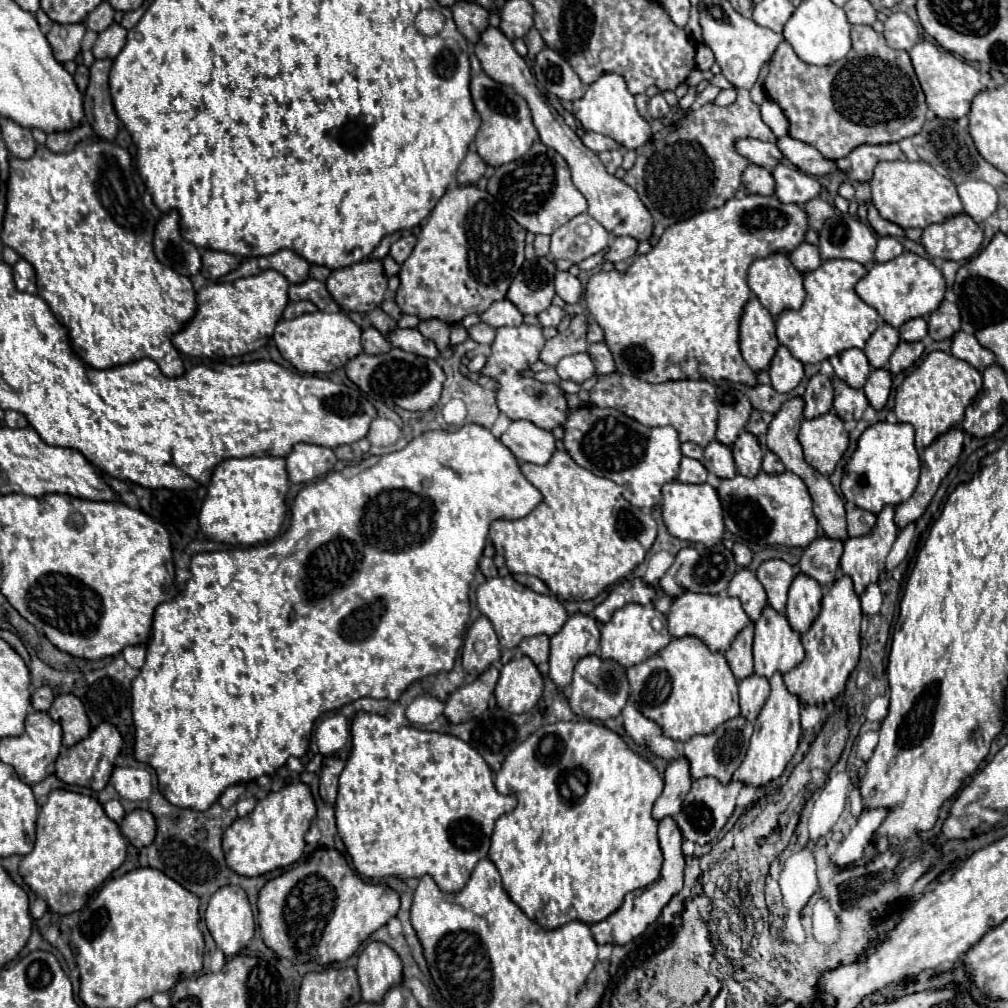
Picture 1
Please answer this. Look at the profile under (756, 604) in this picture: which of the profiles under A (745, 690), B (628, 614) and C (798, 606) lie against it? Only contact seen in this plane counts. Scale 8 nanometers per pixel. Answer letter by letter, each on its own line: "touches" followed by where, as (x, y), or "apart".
A: apart
B: apart
C: apart

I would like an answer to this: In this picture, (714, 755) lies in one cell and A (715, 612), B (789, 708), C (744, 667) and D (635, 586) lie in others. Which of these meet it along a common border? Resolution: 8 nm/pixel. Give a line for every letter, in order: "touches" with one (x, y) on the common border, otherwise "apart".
A: apart
B: touches (745, 752)
C: apart
D: apart

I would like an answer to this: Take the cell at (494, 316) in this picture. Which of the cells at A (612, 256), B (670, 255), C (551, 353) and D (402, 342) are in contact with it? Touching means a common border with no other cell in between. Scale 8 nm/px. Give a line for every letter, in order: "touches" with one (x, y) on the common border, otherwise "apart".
A: apart
B: apart
C: apart
D: apart

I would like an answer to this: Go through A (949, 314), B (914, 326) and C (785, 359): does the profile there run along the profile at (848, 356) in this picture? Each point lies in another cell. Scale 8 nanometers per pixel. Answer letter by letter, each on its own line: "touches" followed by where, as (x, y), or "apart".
A: apart
B: apart
C: apart

